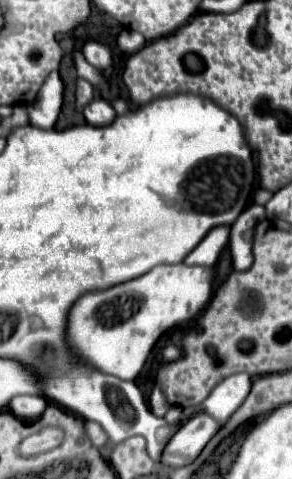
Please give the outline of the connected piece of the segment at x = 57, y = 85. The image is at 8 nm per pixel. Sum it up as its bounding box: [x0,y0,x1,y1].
[27,72,63,130]

